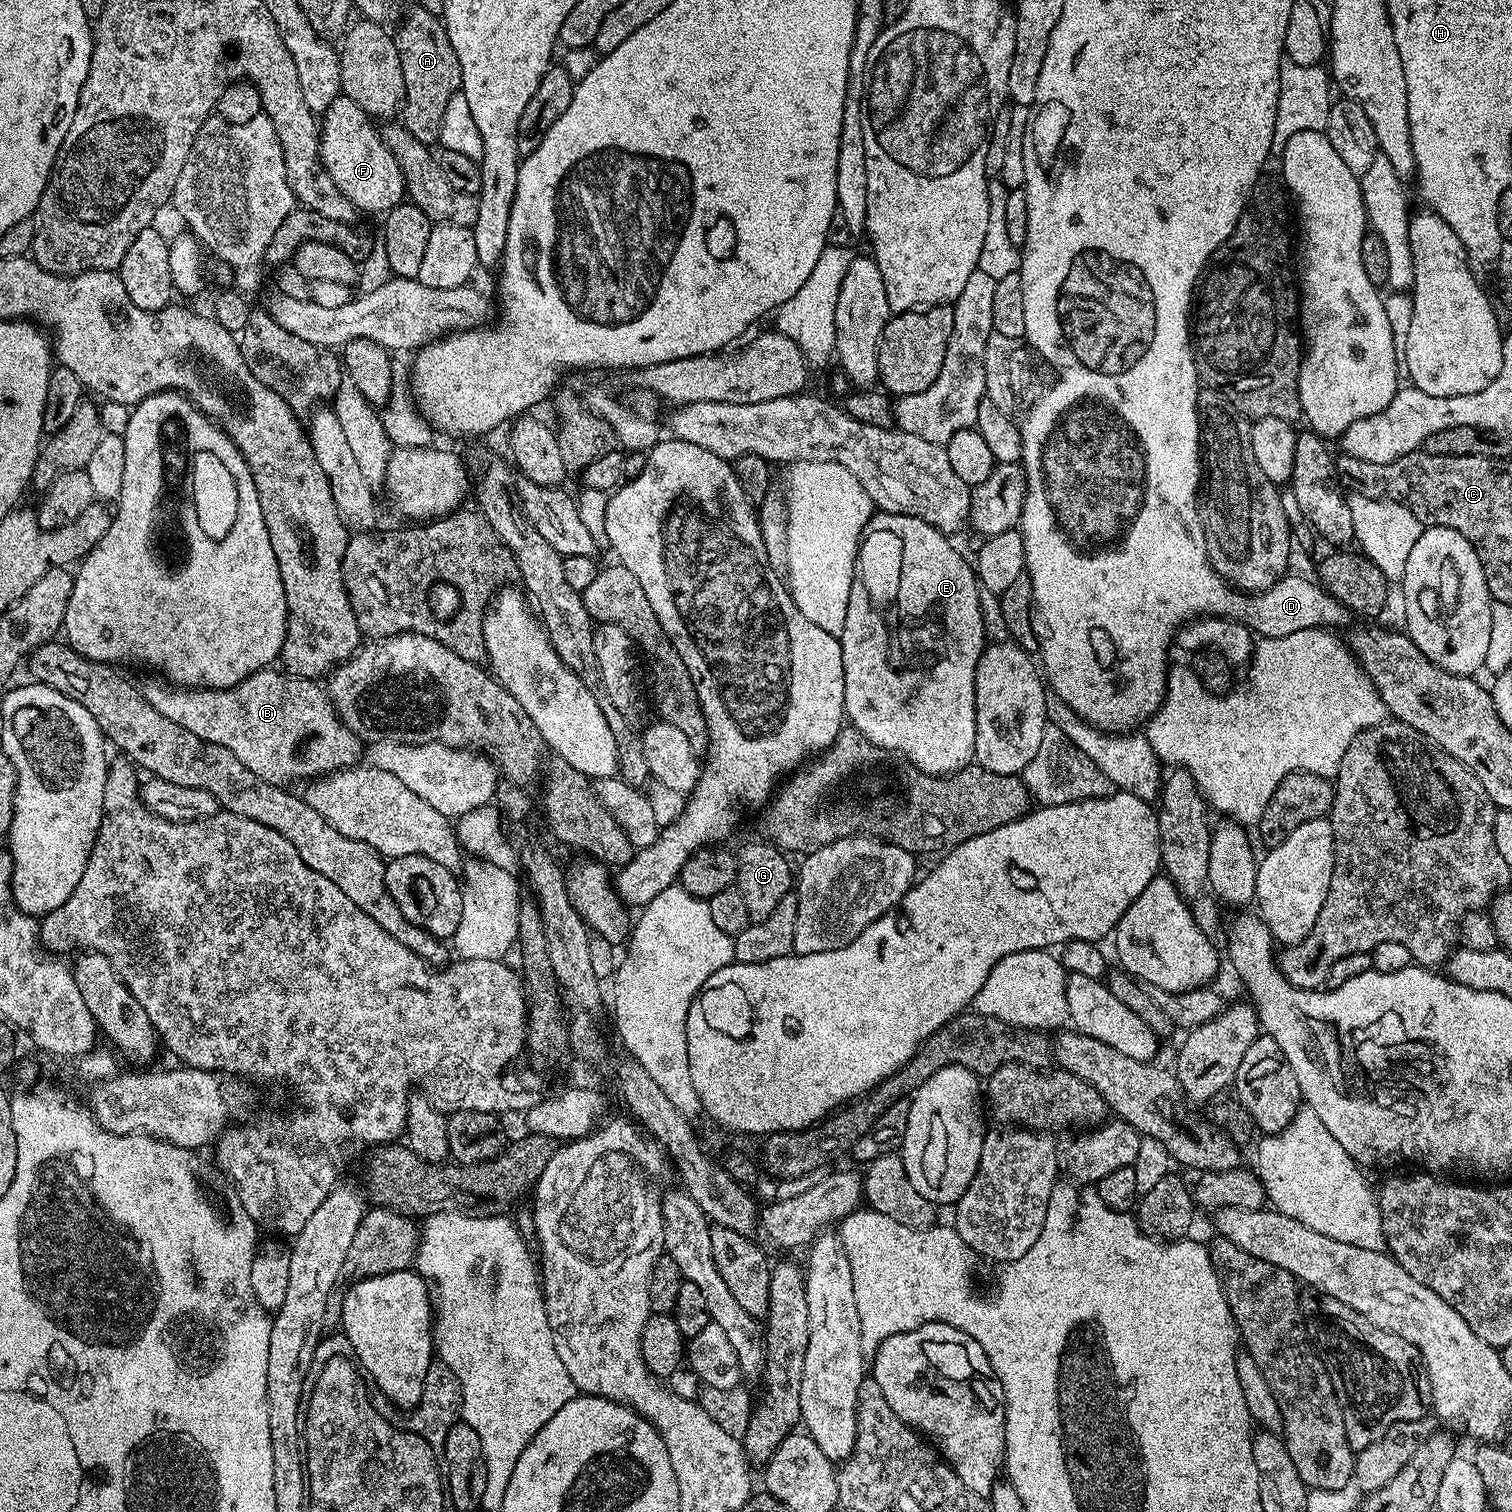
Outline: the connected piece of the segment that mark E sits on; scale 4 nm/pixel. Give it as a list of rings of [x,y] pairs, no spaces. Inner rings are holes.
[[[877,511],[868,521],[860,552],[856,556],[856,573],[850,586],[850,602],[846,606],[846,626],[842,626],[838,637],[842,646],[844,667],[844,710],[851,727],[858,729],[874,746],[884,748],[890,754],[903,758],[917,770],[928,776],[948,776],[959,768],[967,768],[976,755],[976,695],[974,678],[978,670],[980,655],[984,653],[986,639],[984,619],[980,605],[981,587],[976,579],[973,565],[964,561],[964,556],[951,544],[945,533],[939,532],[917,516],[903,516],[897,512]]]

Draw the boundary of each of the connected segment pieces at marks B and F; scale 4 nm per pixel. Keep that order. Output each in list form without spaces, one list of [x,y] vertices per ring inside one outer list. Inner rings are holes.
[[[271,667],[261,668],[259,672],[250,674],[242,682],[232,688],[201,688],[199,690],[172,690],[163,692],[154,685],[143,685],[142,691],[146,702],[162,714],[162,718],[170,718],[170,722],[181,724],[190,734],[202,738],[206,743],[222,746],[250,770],[258,779],[267,784],[288,786],[291,780],[311,782],[323,778],[337,770],[355,765],[356,744],[355,732],[344,726],[331,699],[322,691],[315,679],[297,678],[283,671],[272,672]]]
[[[339,95],[322,113],[320,127],[320,164],[330,174],[334,186],[350,198],[361,213],[387,214],[405,199],[402,170],[384,145],[377,125],[346,95]]]

